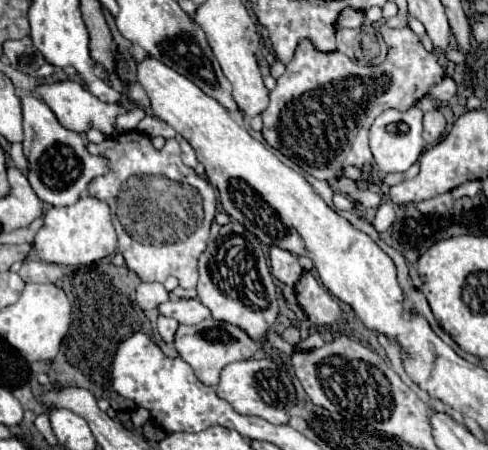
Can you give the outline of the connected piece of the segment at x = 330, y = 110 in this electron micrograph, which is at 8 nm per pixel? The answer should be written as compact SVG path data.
M383 25L379 31L389 45L385 63L375 67L363 67L353 63L347 55L339 51L321 53L309 41L301 41L293 61L287 63L287 71L277 79L277 87L269 93L269 107L261 113L261 133L265 141L289 159L293 159L303 171L307 171L315 179L337 177L343 173L345 165L355 165L361 171L369 171L373 165L373 155L367 147L367 133L375 117L389 107L401 111L413 107L415 101L419 101L433 83L439 83L445 77L443 67L437 63L437 57L425 51L419 37L411 29L389 29L387 25Z

